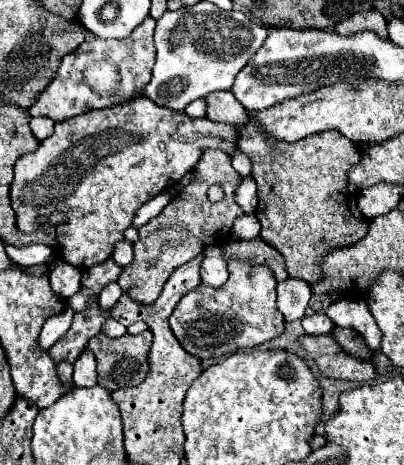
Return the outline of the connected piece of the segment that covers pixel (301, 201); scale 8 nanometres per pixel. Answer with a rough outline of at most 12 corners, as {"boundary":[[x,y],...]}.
{"boundary":[[250,122],[260,238],[292,278],[362,240],[340,132],[284,142]]}

